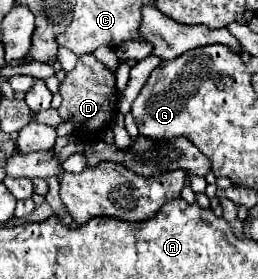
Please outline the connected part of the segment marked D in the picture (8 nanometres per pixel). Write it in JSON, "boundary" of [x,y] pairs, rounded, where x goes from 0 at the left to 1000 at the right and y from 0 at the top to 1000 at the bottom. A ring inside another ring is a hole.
{"boundary":[[[329,194],[306,208],[291,251],[260,258],[252,287],[229,308],[229,337],[244,373],[229,380],[229,416],[252,437],[283,444],[283,487],[314,509],[353,509],[376,480],[415,459],[453,401],[453,323],[446,323],[446,272],[438,258],[384,222],[360,194]]]}

